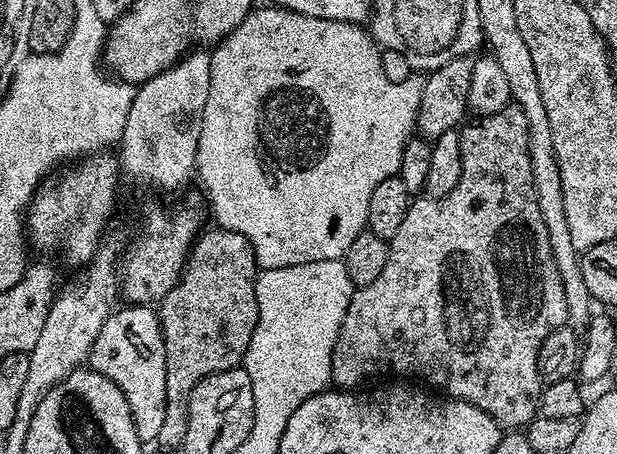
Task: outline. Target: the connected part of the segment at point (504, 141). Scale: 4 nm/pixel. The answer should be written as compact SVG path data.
M510 102L503 110L478 116L472 122L474 124L466 123L460 129L459 150L463 154L463 174L459 174L459 183L456 184L455 190L438 200L414 199L403 217L399 231L395 233L395 238L388 241L389 253L387 266L383 266L383 274L379 274L375 282L354 291L347 306L346 317L343 318L342 328L339 330L338 340L335 342L335 350L331 354L332 383L341 390L357 390L364 385L361 384L364 380L369 380L372 376L410 376L413 379L410 381L420 382L446 397L462 400L483 410L494 422L500 424L502 429L521 430L538 415L537 403L543 387L539 374L539 346L543 346L543 338L547 338L547 334L570 323L567 294L563 294L563 282L555 266L551 242L547 238L547 225L543 222L543 214L539 214L539 202L535 198L527 114L523 114L523 110L519 110L516 104Z

